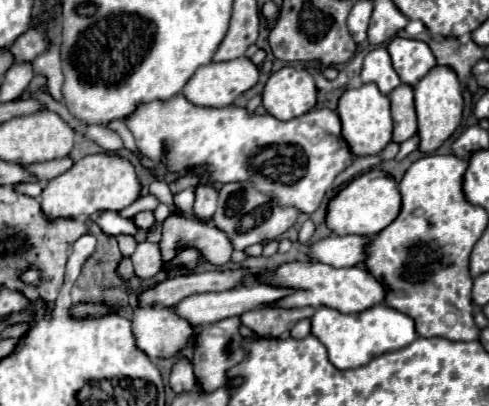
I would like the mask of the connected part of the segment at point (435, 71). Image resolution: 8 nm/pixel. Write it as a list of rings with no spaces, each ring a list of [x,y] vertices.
[[[433,67],[417,85],[415,85],[415,109],[419,117],[419,137],[421,145],[419,149],[423,153],[433,153],[437,147],[447,141],[453,131],[461,123],[461,113],[463,113],[463,95],[461,95],[461,85],[451,67]]]

